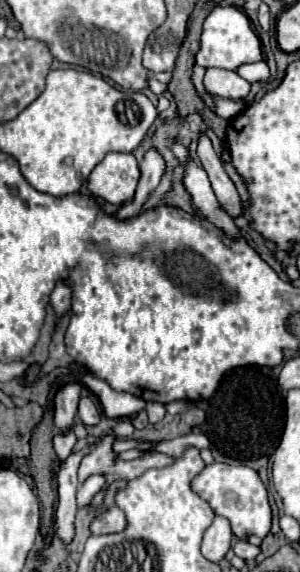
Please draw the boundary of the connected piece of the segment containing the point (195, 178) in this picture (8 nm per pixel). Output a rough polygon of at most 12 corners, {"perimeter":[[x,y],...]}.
{"perimeter":[[174,143],[174,155],[184,165],[184,185],[204,217],[226,235],[240,229],[224,213],[204,169],[194,165],[188,149]]}

